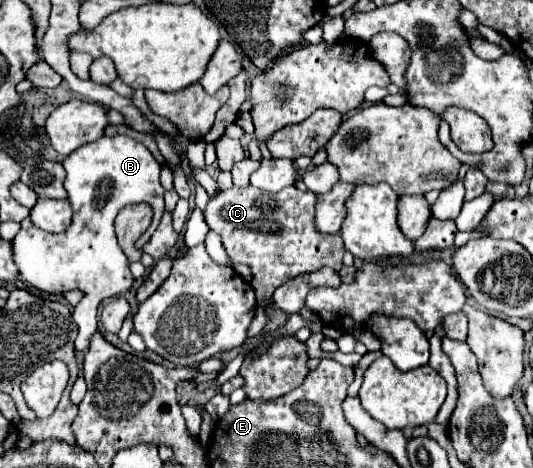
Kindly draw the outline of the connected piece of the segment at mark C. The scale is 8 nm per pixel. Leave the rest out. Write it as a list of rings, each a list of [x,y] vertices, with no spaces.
[[[233,186],[231,190],[217,192],[209,200],[205,220],[209,228],[221,236],[231,260],[251,268],[251,286],[255,290],[257,304],[267,302],[277,286],[303,272],[317,270],[321,266],[331,266],[333,270],[341,268],[341,258],[345,253],[343,240],[339,234],[317,234],[317,230],[313,230],[313,210],[315,194],[301,192],[295,186],[277,194],[253,186]]]

